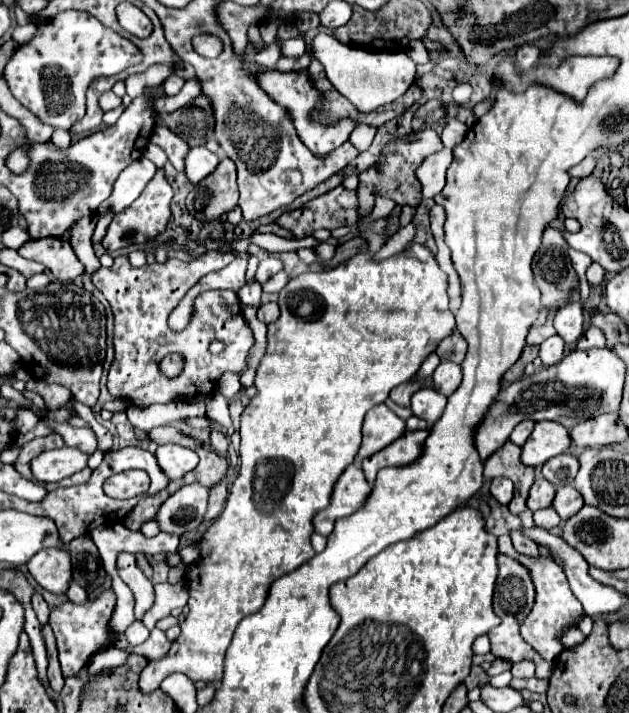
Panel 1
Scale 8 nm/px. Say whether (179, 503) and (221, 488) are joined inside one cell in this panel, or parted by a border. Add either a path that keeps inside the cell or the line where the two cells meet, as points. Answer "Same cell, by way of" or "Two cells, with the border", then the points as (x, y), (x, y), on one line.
Two cells, with the border (205, 524), (204, 516), (208, 509), (210, 488)

